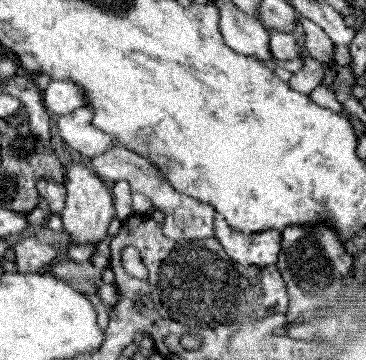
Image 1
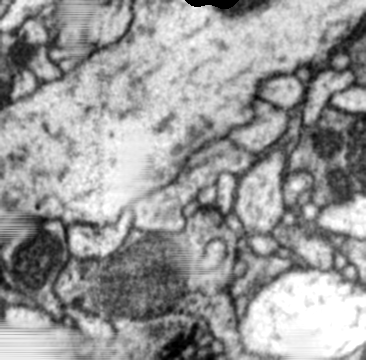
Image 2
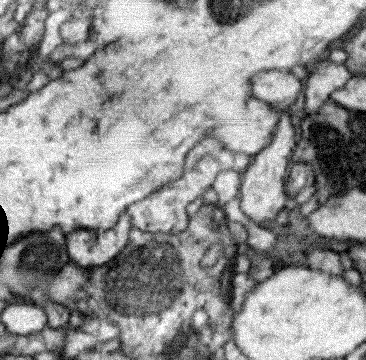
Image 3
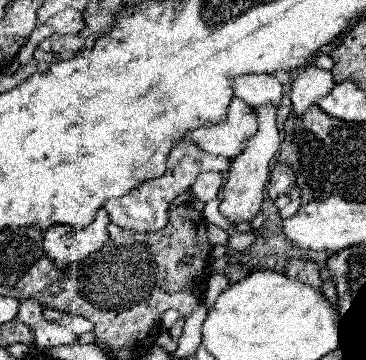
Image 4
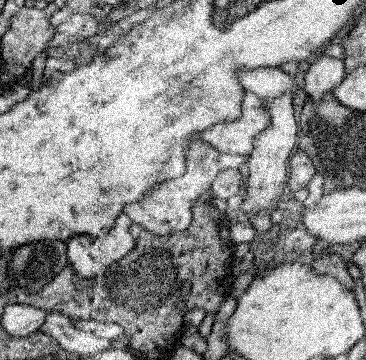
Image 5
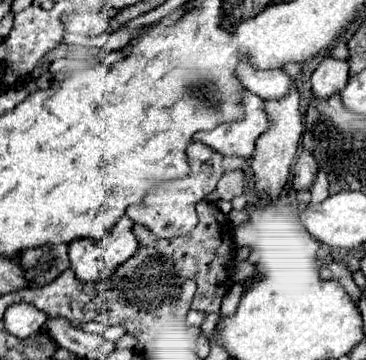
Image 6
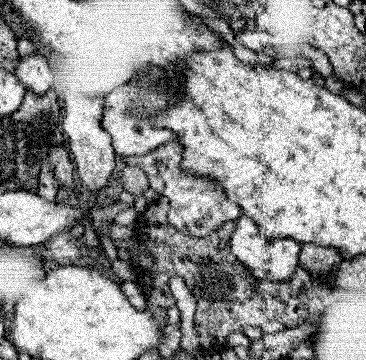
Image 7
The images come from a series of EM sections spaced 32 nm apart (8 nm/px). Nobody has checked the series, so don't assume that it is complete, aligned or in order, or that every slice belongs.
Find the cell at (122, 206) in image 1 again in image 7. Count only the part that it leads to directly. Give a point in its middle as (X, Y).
(132, 179)

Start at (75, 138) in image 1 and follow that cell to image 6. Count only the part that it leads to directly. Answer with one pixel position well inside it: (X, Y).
(238, 139)

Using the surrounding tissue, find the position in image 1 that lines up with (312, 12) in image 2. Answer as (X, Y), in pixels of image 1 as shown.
(39, 17)

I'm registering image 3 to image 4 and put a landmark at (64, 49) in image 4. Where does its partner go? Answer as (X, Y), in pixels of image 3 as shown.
(76, 56)

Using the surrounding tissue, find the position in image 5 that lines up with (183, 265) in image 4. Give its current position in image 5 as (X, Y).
(208, 265)

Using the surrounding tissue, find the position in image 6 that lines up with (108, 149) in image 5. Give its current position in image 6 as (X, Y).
(113, 150)

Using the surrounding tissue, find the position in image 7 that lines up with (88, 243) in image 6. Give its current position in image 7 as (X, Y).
(278, 241)

